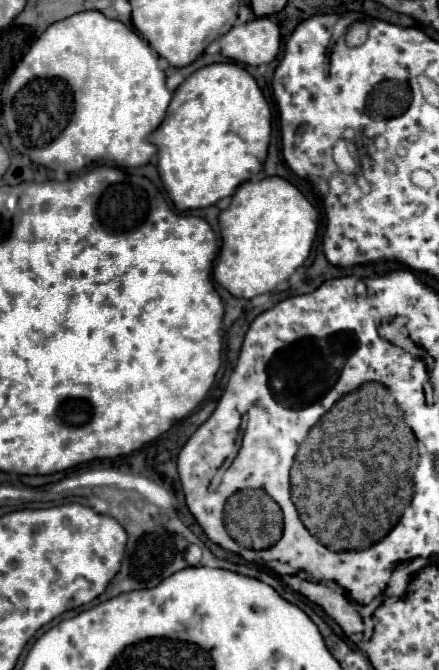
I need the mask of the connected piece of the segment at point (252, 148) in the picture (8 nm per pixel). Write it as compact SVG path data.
M209 64L193 72L175 92L167 114L159 128L151 132L149 140L159 150L159 176L169 192L177 212L213 206L217 200L235 192L241 182L255 178L263 170L271 138L271 110L261 94L255 78L239 64Z

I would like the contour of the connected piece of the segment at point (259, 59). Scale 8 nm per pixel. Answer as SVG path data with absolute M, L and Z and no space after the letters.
M255 18L245 24L233 26L219 38L221 54L239 64L259 66L277 58L281 38L279 28L269 18Z

